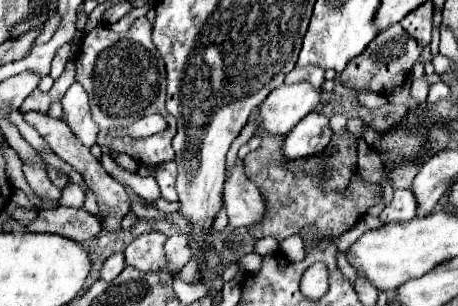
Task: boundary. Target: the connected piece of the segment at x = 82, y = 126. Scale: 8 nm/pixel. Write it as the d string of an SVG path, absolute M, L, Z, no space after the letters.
M74 82L66 96L62 98L62 108L66 114L66 124L72 128L72 132L80 138L84 146L92 146L98 136L98 124L90 116L90 106L88 106L88 94L84 92L82 84Z

